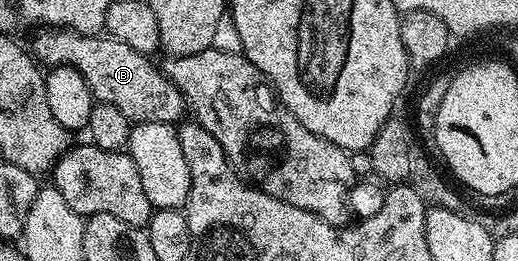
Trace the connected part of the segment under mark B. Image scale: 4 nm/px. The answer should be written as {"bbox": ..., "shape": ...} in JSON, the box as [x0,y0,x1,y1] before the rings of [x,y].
{"bbox":[30,29,185,125],"shape":[[[40,29],[33,35],[36,36],[30,46],[31,54],[45,68],[71,67],[84,78],[96,103],[114,105],[114,109],[118,109],[118,113],[122,113],[122,117],[126,117],[129,123],[176,125],[185,118],[184,94],[165,77],[157,64],[156,67],[152,64],[153,60],[149,56],[130,49],[130,45],[99,34],[80,35],[77,31],[63,29]]]}

